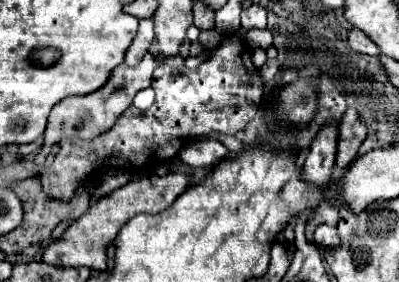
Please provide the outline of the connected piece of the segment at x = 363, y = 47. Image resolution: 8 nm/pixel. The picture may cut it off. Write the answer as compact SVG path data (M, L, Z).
M358 28L350 30L348 46L350 46L352 52L358 52L358 54L368 54L368 56L378 56L380 54L378 46L368 36L364 36L364 32L358 30Z

